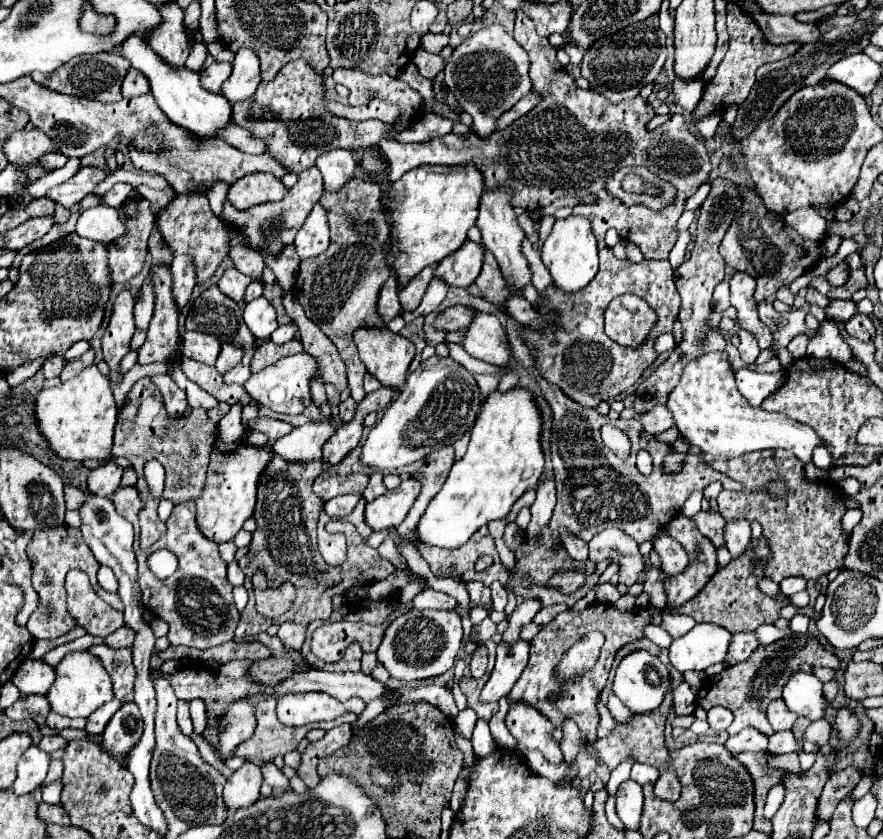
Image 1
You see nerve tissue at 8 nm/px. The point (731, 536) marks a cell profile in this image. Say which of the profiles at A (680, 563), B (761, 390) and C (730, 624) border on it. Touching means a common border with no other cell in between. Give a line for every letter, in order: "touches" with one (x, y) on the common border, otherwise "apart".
A: apart
B: apart
C: touches (747, 549)

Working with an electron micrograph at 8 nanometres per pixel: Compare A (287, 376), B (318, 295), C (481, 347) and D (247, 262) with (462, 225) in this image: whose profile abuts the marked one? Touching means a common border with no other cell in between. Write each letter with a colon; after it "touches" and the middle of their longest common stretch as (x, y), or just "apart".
A: apart
B: touches (388, 232)
C: apart
D: apart

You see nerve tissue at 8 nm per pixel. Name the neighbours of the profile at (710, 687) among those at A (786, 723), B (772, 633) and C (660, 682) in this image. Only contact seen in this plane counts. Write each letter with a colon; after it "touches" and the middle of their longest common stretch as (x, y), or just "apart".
A: touches (766, 713)
B: touches (777, 640)
C: apart

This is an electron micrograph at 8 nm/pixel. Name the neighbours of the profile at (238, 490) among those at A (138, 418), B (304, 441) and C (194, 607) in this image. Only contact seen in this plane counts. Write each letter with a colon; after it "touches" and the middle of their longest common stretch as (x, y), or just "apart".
A: touches (206, 470)
B: touches (279, 437)
C: touches (199, 529)

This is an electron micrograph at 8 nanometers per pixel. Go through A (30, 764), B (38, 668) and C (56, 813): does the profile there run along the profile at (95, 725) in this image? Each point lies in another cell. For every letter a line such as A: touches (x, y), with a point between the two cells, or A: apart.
A: apart
B: apart
C: apart

